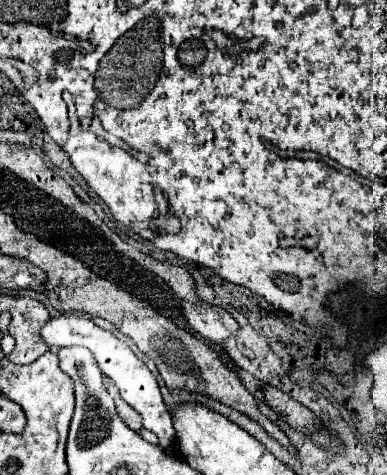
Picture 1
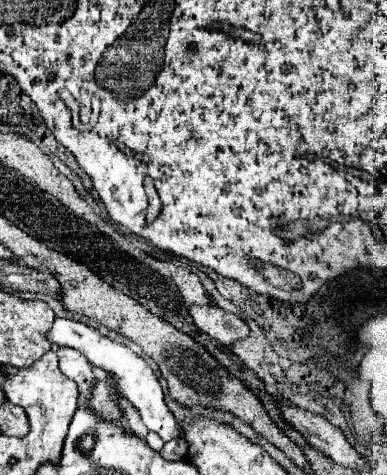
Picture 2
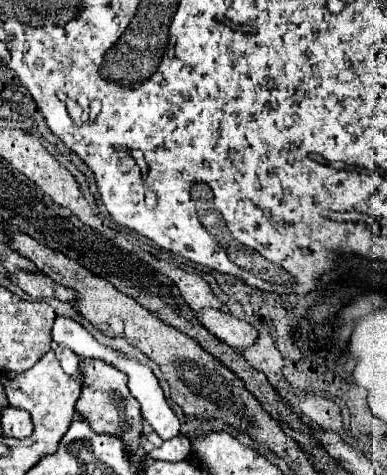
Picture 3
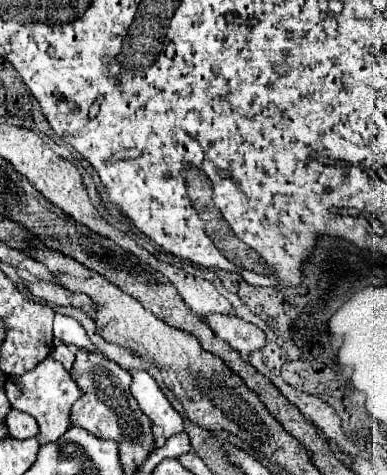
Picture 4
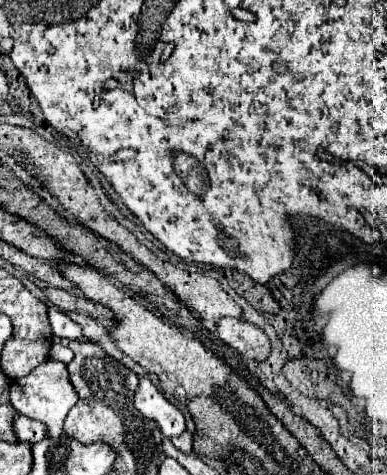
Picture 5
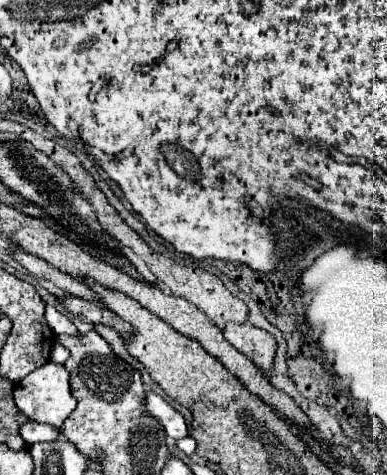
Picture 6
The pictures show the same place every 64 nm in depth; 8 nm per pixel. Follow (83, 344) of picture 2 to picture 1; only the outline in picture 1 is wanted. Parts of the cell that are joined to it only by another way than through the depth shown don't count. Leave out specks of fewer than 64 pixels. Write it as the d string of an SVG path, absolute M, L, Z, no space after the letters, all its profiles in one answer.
M64 314L64 316L56 316L56 318L48 320L40 328L40 336L48 346L84 346L84 348L88 348L94 354L104 376L108 376L116 384L122 400L126 400L142 416L144 428L152 430L158 436L158 444L162 448L168 448L172 444L174 434L176 434L172 428L172 414L162 400L156 378L148 370L148 366L140 358L136 358L136 354L130 350L130 346L126 346L122 340L118 340L112 332L96 326L92 320L74 316L74 314Z

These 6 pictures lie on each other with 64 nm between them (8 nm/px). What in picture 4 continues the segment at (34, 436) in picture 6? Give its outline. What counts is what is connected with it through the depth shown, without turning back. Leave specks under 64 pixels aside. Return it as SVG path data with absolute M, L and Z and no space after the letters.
M12 408L6 416L6 428L8 428L8 434L10 438L32 438L36 432L38 432L38 424L36 420L26 414L26 412L20 412L16 408Z

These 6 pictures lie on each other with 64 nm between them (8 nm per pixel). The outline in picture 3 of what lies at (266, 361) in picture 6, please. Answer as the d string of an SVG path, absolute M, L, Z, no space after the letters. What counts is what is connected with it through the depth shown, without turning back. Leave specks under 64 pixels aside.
M204 308L196 316L212 336L226 342L232 348L246 348L248 344L256 342L258 332L254 330L254 326L240 318L234 318L228 312L216 308Z

